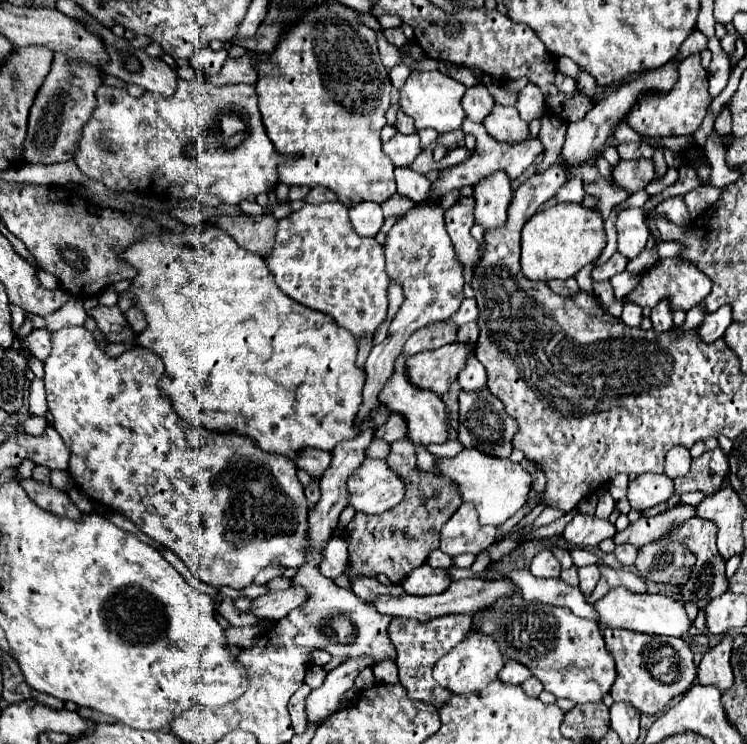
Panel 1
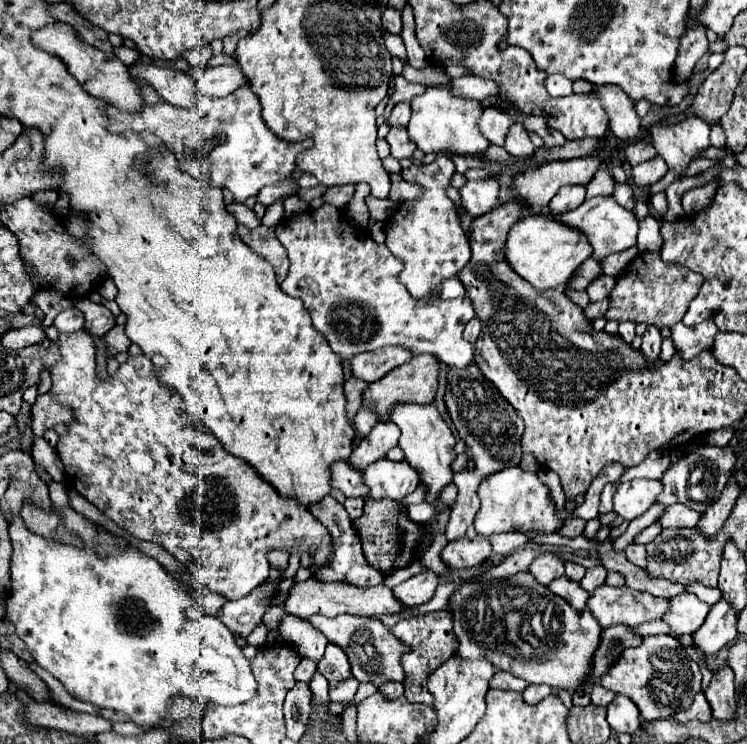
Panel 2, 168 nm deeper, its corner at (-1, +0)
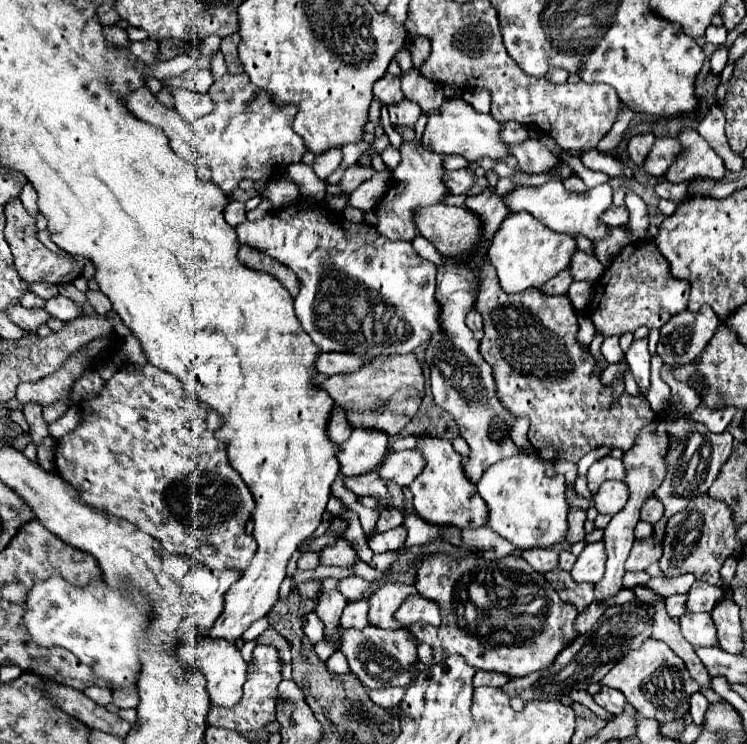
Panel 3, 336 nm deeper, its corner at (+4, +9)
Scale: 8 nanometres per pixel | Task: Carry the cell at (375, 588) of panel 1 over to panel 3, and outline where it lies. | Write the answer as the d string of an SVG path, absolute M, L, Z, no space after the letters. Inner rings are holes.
M339 538L335 546L325 548L319 556L321 556L321 564L327 566L353 566L357 562L357 554L345 538Z

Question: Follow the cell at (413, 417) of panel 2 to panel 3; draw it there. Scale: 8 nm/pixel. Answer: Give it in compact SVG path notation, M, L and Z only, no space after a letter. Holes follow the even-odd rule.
M423 436L417 450L425 456L427 466L409 486L415 498L415 510L431 524L453 524L457 528L479 528L487 522L487 504L477 492L477 486L467 478L463 470L463 456L455 452L449 440L437 436Z

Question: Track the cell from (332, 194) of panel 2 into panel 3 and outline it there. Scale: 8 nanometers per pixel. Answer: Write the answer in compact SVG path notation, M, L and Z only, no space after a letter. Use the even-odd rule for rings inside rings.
M353 164L345 170L345 178L339 182L341 190L345 194L351 194L355 188L359 188L365 180L369 180L375 174L373 166L361 166L361 164Z

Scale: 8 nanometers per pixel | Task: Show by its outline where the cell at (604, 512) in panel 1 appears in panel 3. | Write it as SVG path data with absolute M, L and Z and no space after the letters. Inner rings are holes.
M603 458L603 460L597 460L589 472L587 472L587 482L589 482L589 490L595 494L599 490L599 486L605 482L605 480L621 480L625 476L625 466L621 460L617 458Z

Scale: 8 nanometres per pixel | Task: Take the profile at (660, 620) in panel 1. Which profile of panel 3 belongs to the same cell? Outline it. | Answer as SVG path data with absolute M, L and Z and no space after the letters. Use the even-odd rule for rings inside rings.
M695 580L689 592L687 610L689 612L711 612L715 604L719 604L719 600L723 600L725 596L727 592L723 586L711 586L711 584L705 584L703 580Z

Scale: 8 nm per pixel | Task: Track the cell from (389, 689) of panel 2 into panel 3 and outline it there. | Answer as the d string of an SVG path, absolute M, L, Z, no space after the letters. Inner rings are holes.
M379 688L379 690L371 690L369 696L375 704L383 706L383 708L395 708L401 698L403 698L403 688Z

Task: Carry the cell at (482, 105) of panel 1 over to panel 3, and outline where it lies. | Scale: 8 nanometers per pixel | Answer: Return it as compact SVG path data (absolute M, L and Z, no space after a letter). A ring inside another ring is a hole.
M505 122L501 130L501 140L511 146L519 146L527 140L527 128L519 122Z

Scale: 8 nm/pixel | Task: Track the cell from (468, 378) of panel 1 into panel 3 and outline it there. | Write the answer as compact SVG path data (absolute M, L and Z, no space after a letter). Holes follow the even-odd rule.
M307 202L273 210L257 222L245 220L235 232L241 246L251 246L297 274L301 290L295 298L295 314L321 352L351 352L357 356L409 354L419 344L429 342L433 332L439 332L439 304L435 300L437 266L423 260L409 242L391 242L375 226L365 222L351 224L341 214Z

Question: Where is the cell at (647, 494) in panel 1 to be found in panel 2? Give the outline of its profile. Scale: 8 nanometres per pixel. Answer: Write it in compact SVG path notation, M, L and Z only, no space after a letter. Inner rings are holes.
M632 479L618 485L618 491L614 495L614 511L632 521L640 517L652 503L656 503L656 497L660 495L660 481L656 479Z

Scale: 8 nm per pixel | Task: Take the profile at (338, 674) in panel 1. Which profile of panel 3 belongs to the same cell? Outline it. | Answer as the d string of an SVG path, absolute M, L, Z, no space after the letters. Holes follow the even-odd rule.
M323 578L321 580L321 598L319 598L319 606L317 606L317 616L323 620L325 624L325 636L333 638L333 634L337 632L339 626L339 618L341 612L347 604L347 598L339 592L337 588L339 580L337 578Z

